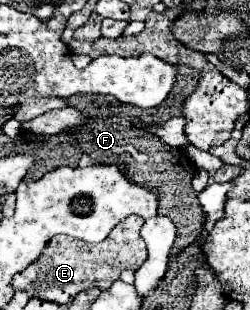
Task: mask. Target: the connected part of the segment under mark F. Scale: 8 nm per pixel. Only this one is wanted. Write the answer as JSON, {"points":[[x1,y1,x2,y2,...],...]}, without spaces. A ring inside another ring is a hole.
{"points":[[181,66,181,72,177,76,177,82,171,90,171,96,157,108,145,110,137,108,131,104,121,104,113,96,73,96,69,98,69,104,75,106,77,110,89,112,89,122,81,128,77,128,73,134,77,140,77,146,89,154,97,164,117,164,129,180,135,184,141,184,145,188,157,188,159,190,159,214,167,214,173,224,177,226,177,242,175,242,175,252,173,258,195,238,201,236,203,232,203,208,197,202,197,194,191,188,191,180,197,172,197,168,191,168,191,162,187,160,185,152,181,148,169,148,157,136,151,132,139,130,133,126,133,120,141,120,143,124,161,124,167,122,167,118,181,116,183,114,183,100,189,98,189,94,197,88,199,84,199,74,189,68]]}

